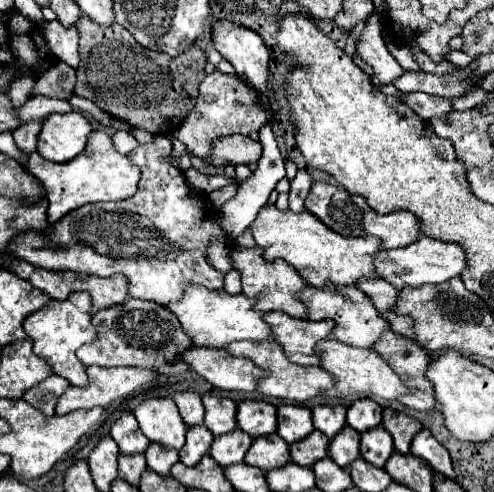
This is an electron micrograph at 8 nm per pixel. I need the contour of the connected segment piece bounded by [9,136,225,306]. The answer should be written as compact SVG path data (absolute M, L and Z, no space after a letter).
M155 136L151 144L139 144L129 152L129 158L141 168L135 196L123 202L85 204L61 218L51 236L37 232L19 234L9 254L45 270L71 270L99 278L123 274L131 284L133 298L163 306L177 302L189 284L223 290L225 274L207 262L209 244L225 238L219 226L219 212L187 186L181 170L163 162L169 152L171 142L165 136Z

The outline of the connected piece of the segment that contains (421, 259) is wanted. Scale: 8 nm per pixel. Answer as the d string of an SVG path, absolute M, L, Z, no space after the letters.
M423 236L419 242L409 244L405 248L395 248L395 250L381 250L375 256L375 268L377 272L393 284L397 290L405 286L425 286L425 284L443 284L449 282L451 278L459 278L467 266L467 254L461 246L441 242L435 238Z

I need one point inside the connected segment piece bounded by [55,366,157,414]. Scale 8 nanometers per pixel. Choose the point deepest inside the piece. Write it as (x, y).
(106, 385)

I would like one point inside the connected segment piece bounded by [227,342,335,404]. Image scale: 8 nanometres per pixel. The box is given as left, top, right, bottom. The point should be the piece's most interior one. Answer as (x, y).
(287, 381)

